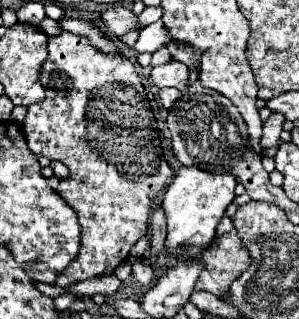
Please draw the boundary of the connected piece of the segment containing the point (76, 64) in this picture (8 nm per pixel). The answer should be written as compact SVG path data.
M61 32L49 38L47 60L41 66L39 80L47 96L39 104L29 106L23 130L33 154L59 160L69 168L69 176L55 188L77 210L81 222L81 254L55 282L55 286L69 286L87 278L113 274L127 260L131 246L147 234L147 216L153 212L157 196L171 182L173 170L161 154L159 132L141 78L127 58L103 54L85 36Z

